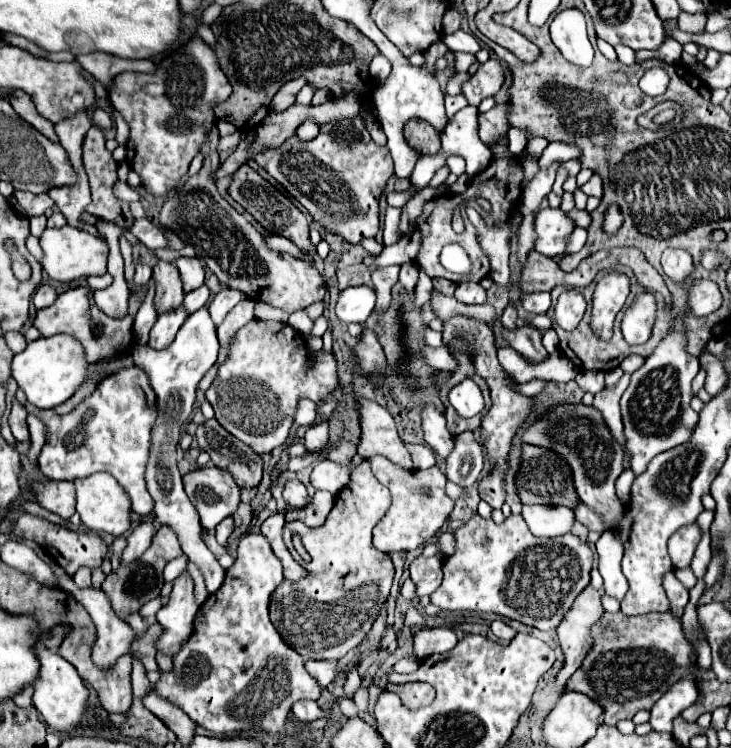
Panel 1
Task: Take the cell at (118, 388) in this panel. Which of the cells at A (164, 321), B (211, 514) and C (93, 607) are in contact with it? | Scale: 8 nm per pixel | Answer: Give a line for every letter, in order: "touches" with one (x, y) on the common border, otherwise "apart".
A: apart
B: apart
C: apart

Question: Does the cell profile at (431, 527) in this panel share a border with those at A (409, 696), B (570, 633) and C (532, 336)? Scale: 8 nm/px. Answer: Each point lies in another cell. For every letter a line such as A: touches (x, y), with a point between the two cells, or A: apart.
A: apart
B: apart
C: apart

